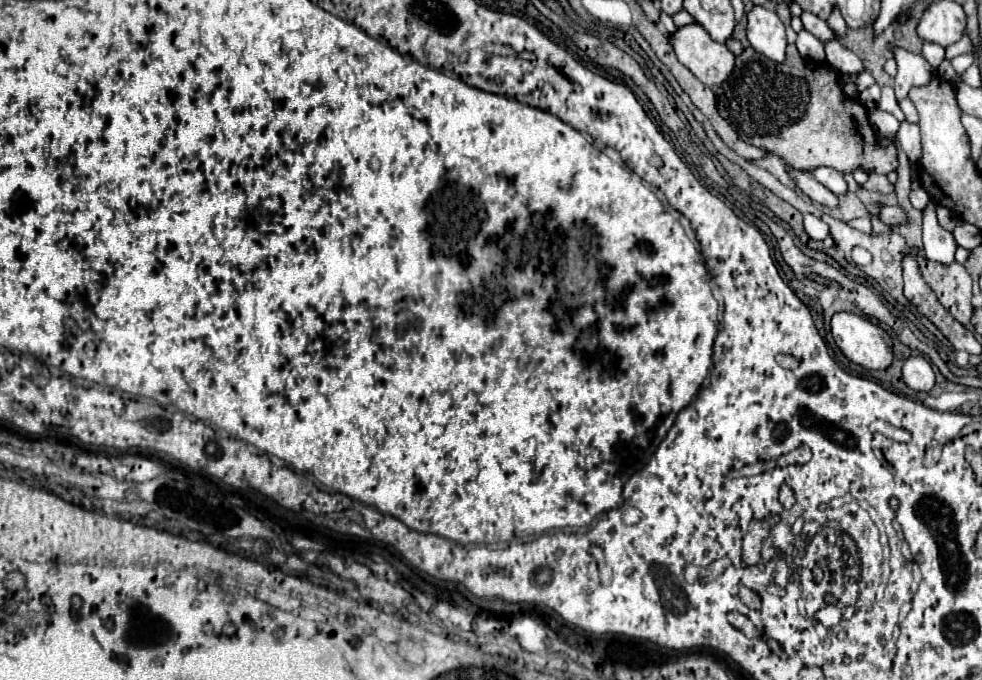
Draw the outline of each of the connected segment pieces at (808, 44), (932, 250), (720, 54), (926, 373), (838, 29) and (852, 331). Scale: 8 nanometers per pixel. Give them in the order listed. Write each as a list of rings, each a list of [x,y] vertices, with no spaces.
[[[801,30],[797,36],[797,50],[803,58],[811,60],[811,62],[825,62],[825,50],[823,50],[823,42],[817,40],[813,34],[809,34],[807,30]]]
[[[929,202],[929,206],[923,210],[923,248],[929,260],[947,266],[955,262],[957,242],[951,232],[939,226],[935,210],[937,210],[935,202]]]
[[[699,24],[679,28],[671,36],[671,46],[679,62],[709,88],[719,88],[735,68],[735,54],[725,44],[711,40]]]
[[[923,356],[907,358],[903,364],[903,382],[917,392],[929,392],[935,384],[931,364]]]
[[[833,8],[833,12],[831,12],[831,16],[829,16],[827,24],[831,26],[831,30],[833,30],[835,34],[839,34],[839,36],[843,36],[843,34],[845,34],[847,24],[845,24],[845,20],[843,20],[843,16],[841,16],[839,8]]]
[[[837,312],[831,318],[831,334],[841,352],[855,364],[869,370],[889,368],[893,362],[892,341],[889,335],[867,318]]]

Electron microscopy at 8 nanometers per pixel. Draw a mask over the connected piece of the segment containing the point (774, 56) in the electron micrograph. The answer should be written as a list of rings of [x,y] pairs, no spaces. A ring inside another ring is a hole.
[[[755,6],[747,18],[749,18],[747,24],[749,44],[765,58],[781,64],[785,60],[787,40],[785,40],[785,26],[779,20],[779,16],[771,10]]]

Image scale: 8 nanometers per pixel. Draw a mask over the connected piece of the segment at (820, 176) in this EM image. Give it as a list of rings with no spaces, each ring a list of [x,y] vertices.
[[[815,168],[811,174],[813,174],[813,178],[815,178],[817,182],[821,182],[821,184],[823,184],[825,188],[829,188],[833,194],[837,194],[837,196],[847,194],[847,182],[845,182],[845,178],[843,178],[841,172],[831,170],[831,168]]]

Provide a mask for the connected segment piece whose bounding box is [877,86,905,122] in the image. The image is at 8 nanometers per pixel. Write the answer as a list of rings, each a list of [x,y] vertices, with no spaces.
[[[887,86],[887,88],[883,88],[883,92],[881,92],[881,100],[879,100],[877,108],[879,108],[879,110],[885,110],[885,112],[889,112],[889,114],[893,114],[899,122],[903,122],[903,120],[905,120],[903,112],[901,112],[901,108],[899,108],[897,100],[895,100],[893,88],[889,88],[889,86]]]

